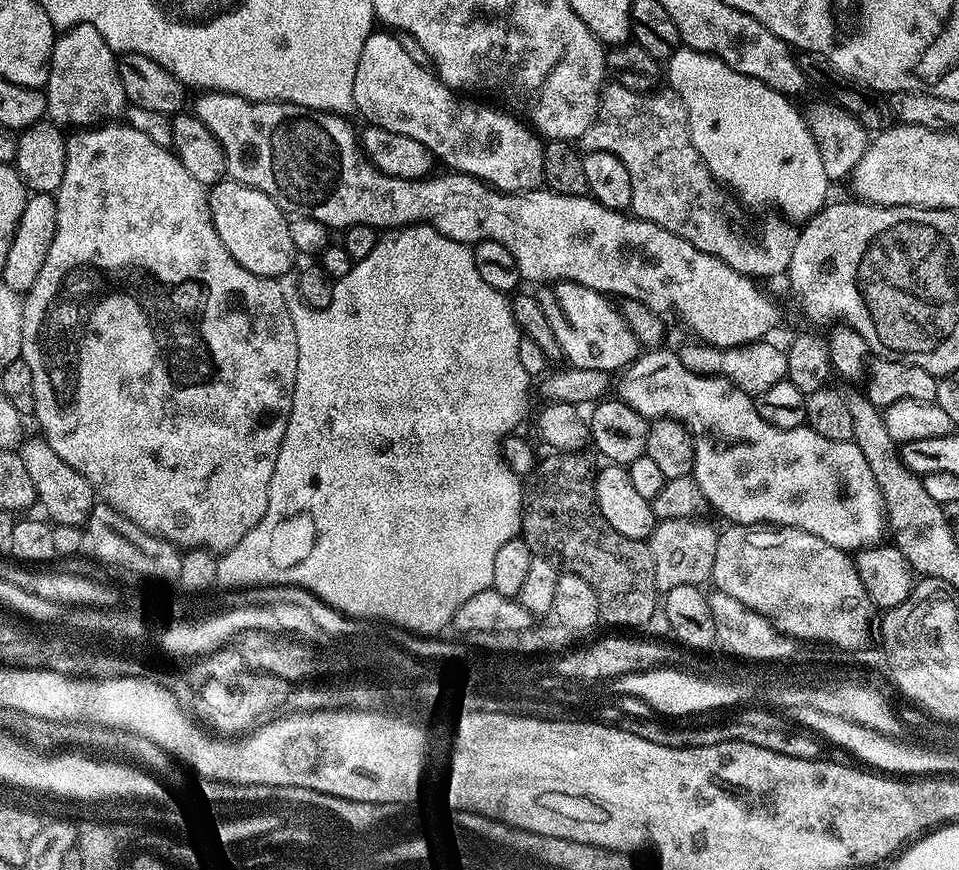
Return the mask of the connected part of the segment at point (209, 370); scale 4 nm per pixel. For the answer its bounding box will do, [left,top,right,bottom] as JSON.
[21,122,298,554]

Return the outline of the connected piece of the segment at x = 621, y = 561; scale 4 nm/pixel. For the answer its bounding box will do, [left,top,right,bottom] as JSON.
[520,451,658,630]

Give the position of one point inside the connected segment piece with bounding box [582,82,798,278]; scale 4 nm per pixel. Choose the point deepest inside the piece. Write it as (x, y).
(648, 131)

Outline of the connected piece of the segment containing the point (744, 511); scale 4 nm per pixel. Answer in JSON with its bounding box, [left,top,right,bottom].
[619,346,885,550]

